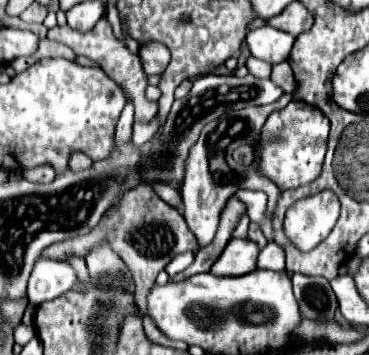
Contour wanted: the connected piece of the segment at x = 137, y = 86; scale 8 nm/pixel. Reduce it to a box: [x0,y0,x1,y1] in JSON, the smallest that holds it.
[47,17,157,121]

